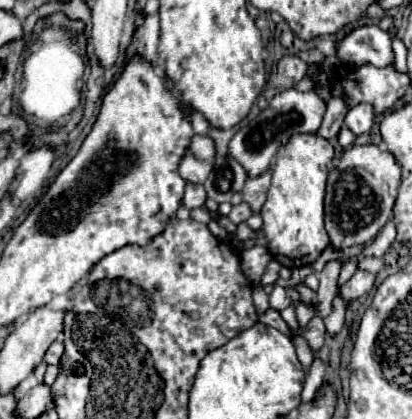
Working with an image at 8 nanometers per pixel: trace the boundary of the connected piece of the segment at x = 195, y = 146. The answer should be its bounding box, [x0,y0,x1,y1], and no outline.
[179,136,215,184]

